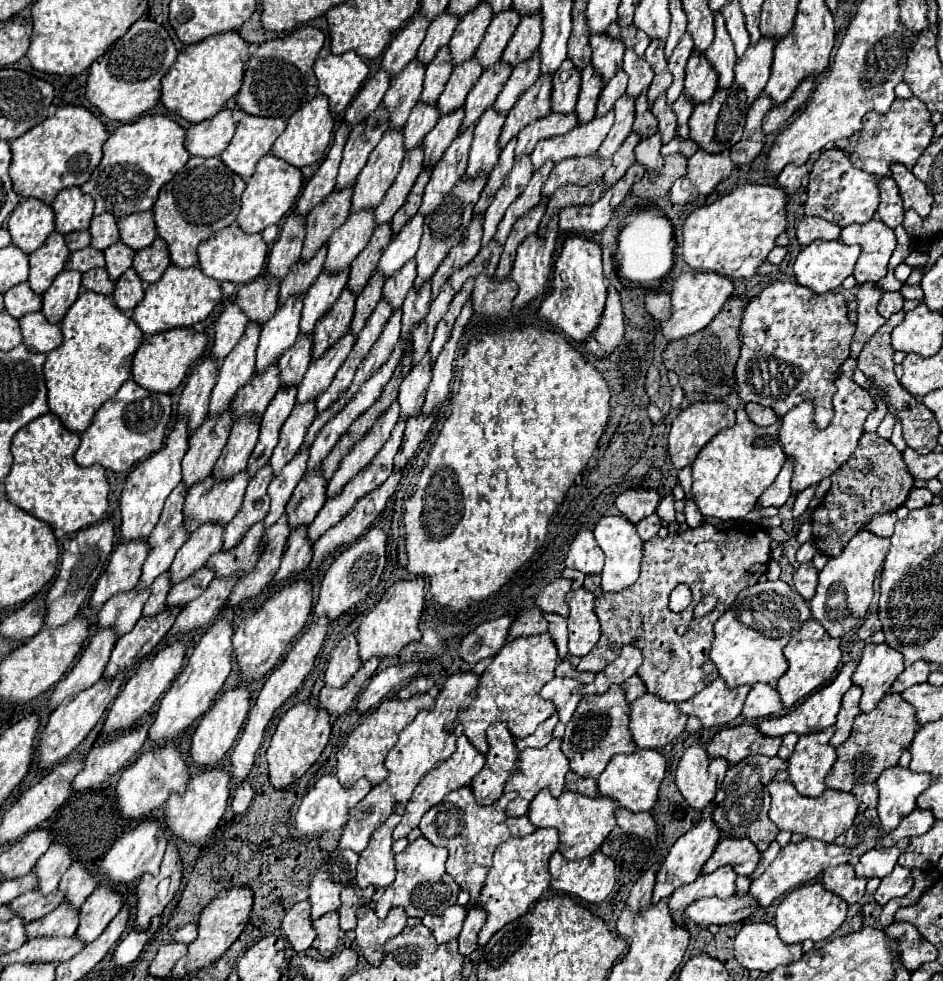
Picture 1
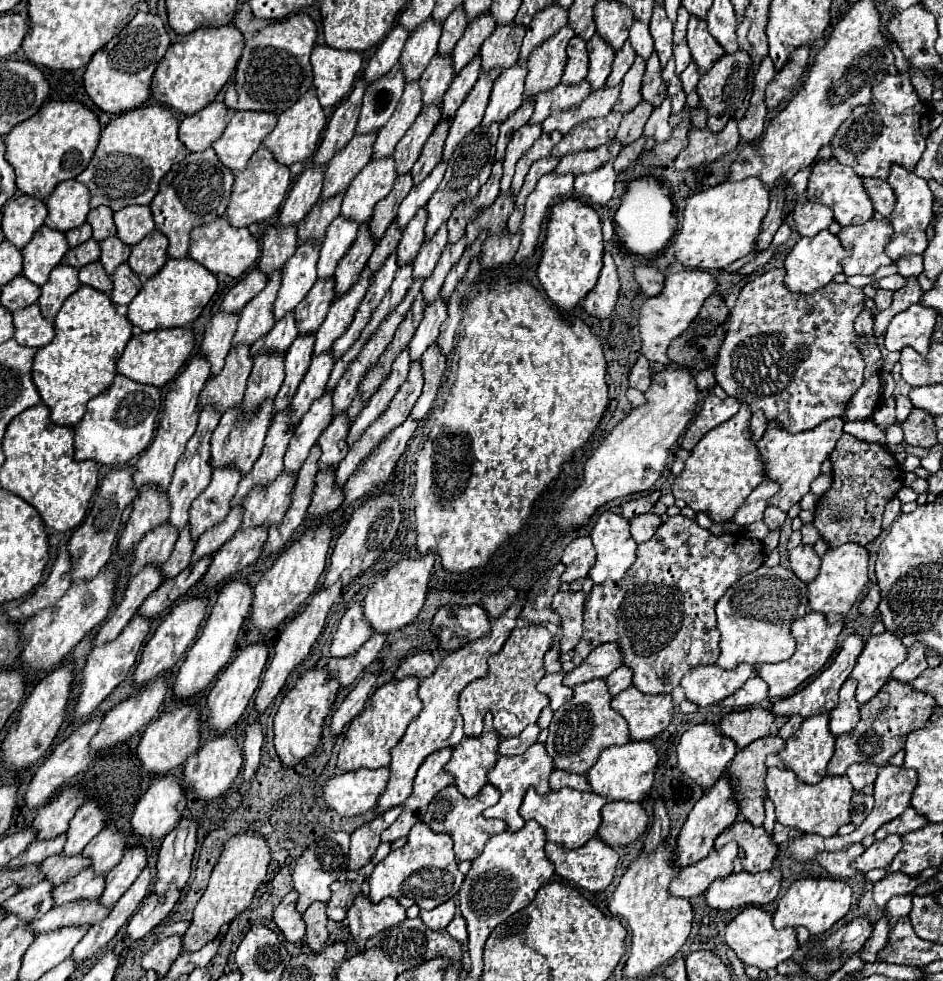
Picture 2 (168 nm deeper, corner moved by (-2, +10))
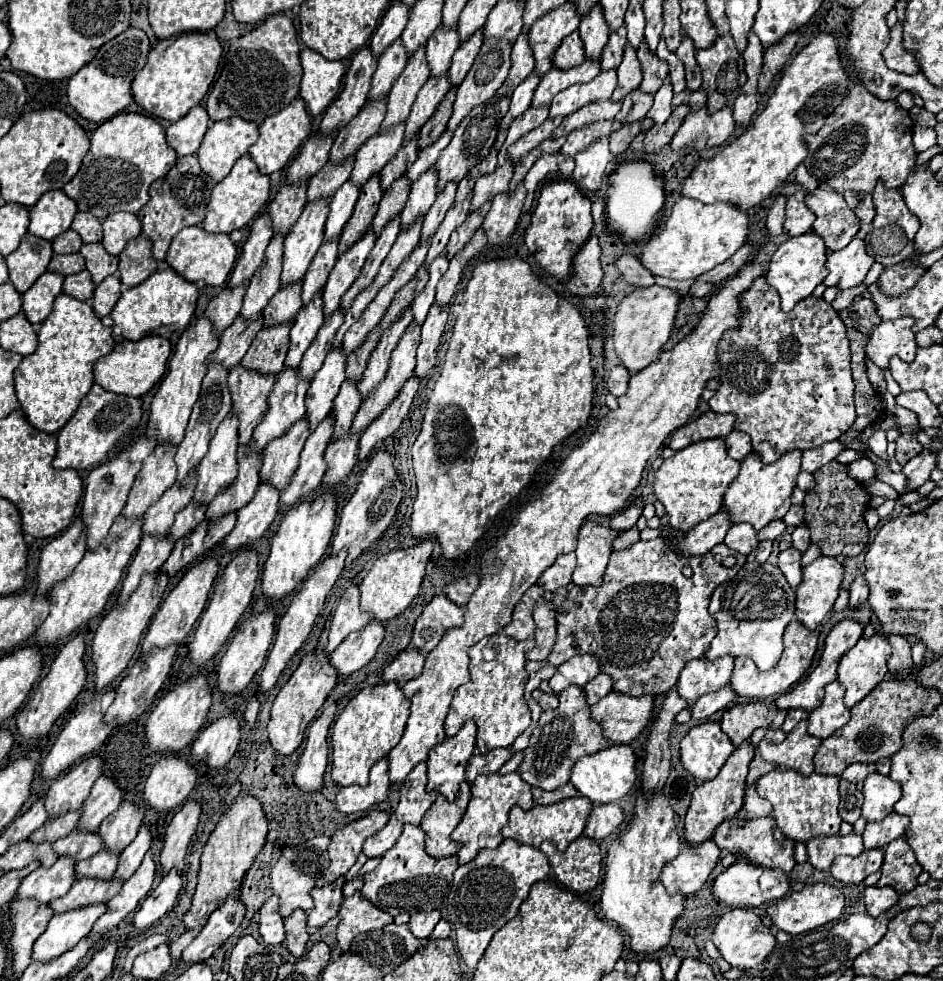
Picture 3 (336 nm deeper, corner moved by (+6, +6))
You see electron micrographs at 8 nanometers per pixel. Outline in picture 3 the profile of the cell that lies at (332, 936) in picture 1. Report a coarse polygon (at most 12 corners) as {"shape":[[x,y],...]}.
{"shape":[[298,909],[284,919],[286,947],[294,957],[306,953],[308,915]]}

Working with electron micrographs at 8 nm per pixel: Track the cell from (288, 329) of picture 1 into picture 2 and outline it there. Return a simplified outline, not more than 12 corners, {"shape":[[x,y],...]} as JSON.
{"shape":[[298,247],[286,261],[274,303],[292,311],[316,281],[318,247]]}

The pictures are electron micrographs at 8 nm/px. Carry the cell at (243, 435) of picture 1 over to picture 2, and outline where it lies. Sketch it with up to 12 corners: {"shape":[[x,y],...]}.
{"shape":[[258,355],[244,393],[244,415],[274,399],[284,355]]}

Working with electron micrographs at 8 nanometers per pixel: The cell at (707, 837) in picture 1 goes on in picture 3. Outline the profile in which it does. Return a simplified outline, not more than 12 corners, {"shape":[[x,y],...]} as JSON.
{"shape":[[750,743],[716,779],[696,787],[686,813],[688,847],[708,841],[742,803]]}

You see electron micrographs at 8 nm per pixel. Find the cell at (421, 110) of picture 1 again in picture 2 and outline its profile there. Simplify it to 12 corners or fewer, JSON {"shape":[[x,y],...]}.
{"shape":[[434,55],[420,79],[426,105],[440,101],[454,79],[454,63]]}

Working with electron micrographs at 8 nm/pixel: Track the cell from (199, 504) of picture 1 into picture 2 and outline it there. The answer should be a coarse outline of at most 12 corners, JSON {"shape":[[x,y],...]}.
{"shape":[[242,405],[222,415],[212,435],[212,467],[246,475],[256,463],[270,405],[242,419]]}

